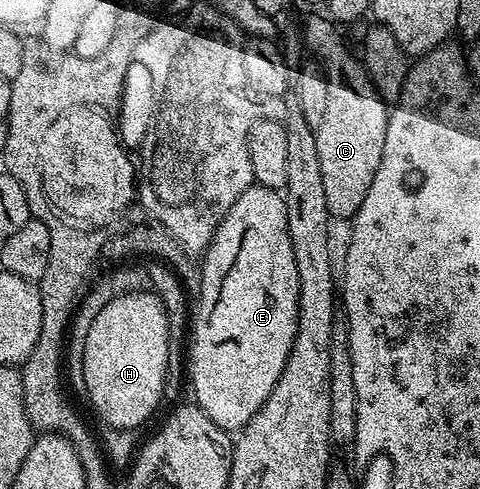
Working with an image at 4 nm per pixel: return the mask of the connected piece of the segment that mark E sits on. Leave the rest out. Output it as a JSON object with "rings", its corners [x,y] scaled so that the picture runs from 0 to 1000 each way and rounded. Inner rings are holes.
{"rings":[[[529,376],[529,378],[527,378],[527,380],[525,380],[525,382],[521,382],[521,384],[519,384],[519,389],[515,389],[515,391],[513,391],[513,393],[504,393],[504,401],[496,401],[496,409],[488,409],[488,417],[485,417],[485,419],[483,419],[483,423],[481,423],[481,425],[479,425],[479,434],[471,434],[471,442],[469,442],[469,444],[467,444],[467,448],[465,448],[465,450],[463,450],[463,458],[460,458],[460,460],[458,460],[458,462],[456,462],[456,464],[454,464],[454,468],[450,468],[450,472],[448,472],[448,474],[446,474],[446,483],[444,483],[444,485],[442,485],[442,495],[440,495],[440,497],[438,497],[438,501],[435,501],[435,503],[433,503],[433,507],[431,507],[431,511],[427,511],[427,513],[423,513],[423,519],[421,519],[421,530],[423,530],[423,528],[425,528],[425,546],[421,546],[421,548],[419,548],[419,552],[417,552],[417,628],[413,628],[413,630],[410,630],[410,634],[408,634],[408,628],[406,628],[406,634],[404,634],[404,648],[402,648],[402,650],[400,650],[400,652],[398,652],[398,658],[396,658],[396,706],[394,706],[394,708],[392,708],[392,710],[390,710],[390,716],[388,716],[388,765],[390,765],[390,771],[392,771],[392,773],[394,773],[394,775],[396,775],[396,789],[398,789],[398,781],[400,781],[400,798],[402,798],[402,802],[404,802],[404,804],[408,804],[408,814],[404,814],[404,822],[406,822],[406,828],[410,828],[410,830],[415,830],[415,832],[417,832],[417,836],[419,836],[419,838],[425,838],[425,840],[427,840],[427,843],[429,843],[429,851],[438,851],[438,859],[446,859],[446,867],[454,867],[454,869],[456,869],[456,871],[458,871],[458,873],[463,873],[463,875],[465,875],[465,879],[471,879],[471,881],[477,881],[477,883],[498,883],[498,881],[502,881],[502,879],[506,879],[506,877],[508,877],[508,871],[510,871],[510,869],[513,869],[513,867],[515,867],[515,863],[519,863],[519,859],[523,859],[523,855],[527,855],[527,851],[529,851],[529,849],[531,849],[531,847],[535,847],[535,845],[538,845],[538,843],[540,843],[540,840],[542,840],[542,836],[544,836],[544,834],[546,834],[546,826],[554,826],[554,818],[556,818],[556,816],[558,816],[558,812],[560,812],[560,810],[563,810],[563,802],[571,802],[571,785],[579,785],[579,769],[588,769],[588,761],[590,761],[590,759],[592,759],[592,755],[594,755],[594,753],[596,753],[596,736],[598,736],[598,734],[600,734],[600,730],[602,730],[602,728],[604,728],[604,712],[606,712],[606,710],[608,710],[608,706],[610,706],[610,703],[613,703],[613,687],[615,687],[615,685],[617,685],[617,665],[619,665],[619,663],[621,663],[621,540],[613,540],[613,507],[610,507],[610,505],[608,505],[608,501],[606,501],[606,499],[604,499],[604,474],[602,474],[602,472],[600,472],[600,460],[598,460],[598,458],[596,458],[596,425],[594,425],[594,423],[592,423],[592,409],[590,409],[590,403],[585,403],[585,399],[583,399],[583,397],[581,397],[581,395],[577,395],[577,391],[571,391],[571,389],[565,389],[565,387],[563,387],[563,384],[554,384],[554,382],[552,382],[552,380],[538,380],[538,378],[531,378],[531,376]]]}

